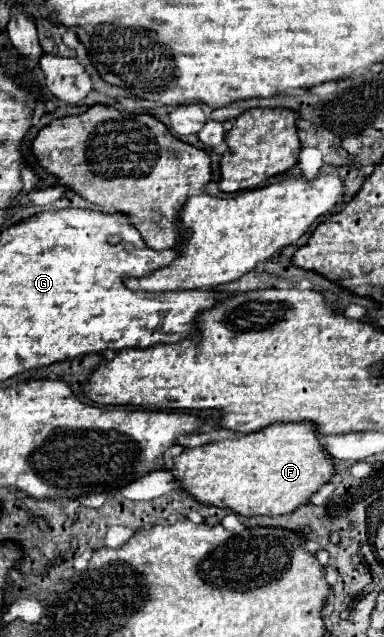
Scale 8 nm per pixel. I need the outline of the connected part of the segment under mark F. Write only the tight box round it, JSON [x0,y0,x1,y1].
[172,422,334,516]

